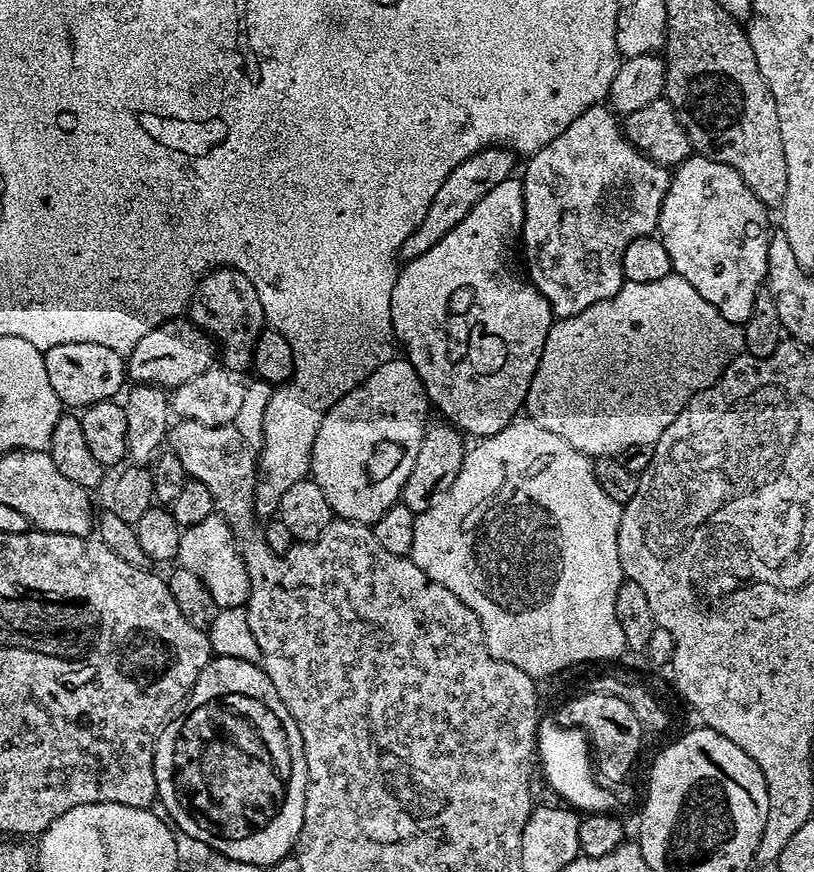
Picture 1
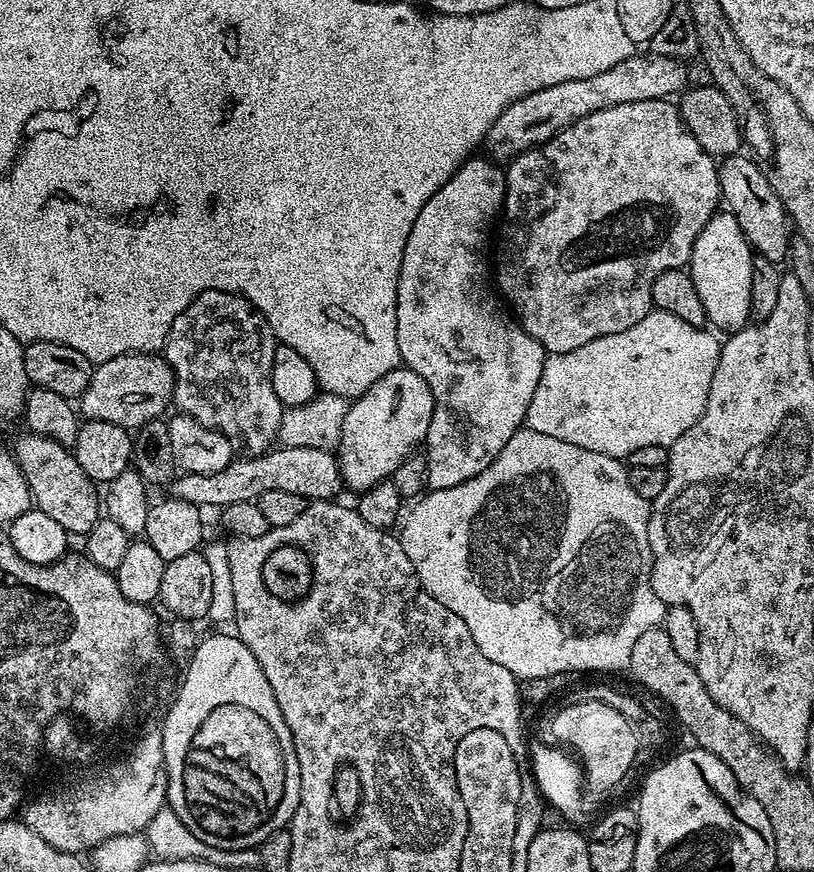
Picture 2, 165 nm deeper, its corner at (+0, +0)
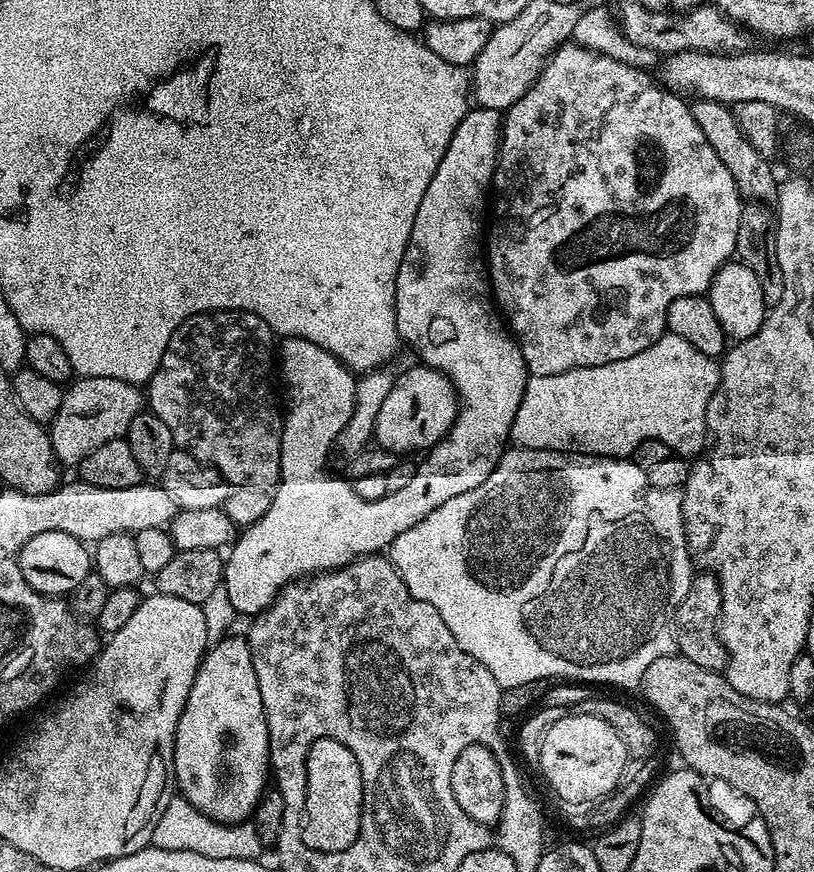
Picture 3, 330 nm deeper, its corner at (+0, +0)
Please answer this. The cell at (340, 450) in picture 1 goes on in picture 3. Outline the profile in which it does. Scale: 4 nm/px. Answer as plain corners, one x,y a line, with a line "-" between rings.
419,367
395,377
395,384
390,394
383,399
382,408
378,412
375,443
397,454
412,454
408,452
432,448
448,433
456,420
458,397
451,380
438,370

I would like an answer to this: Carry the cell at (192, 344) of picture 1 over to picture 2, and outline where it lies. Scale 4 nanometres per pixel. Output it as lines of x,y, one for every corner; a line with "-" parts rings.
131,352
118,358
110,358
110,362
102,362
95,365
90,386
79,397
78,412
84,420
101,420
102,422
114,422
118,426
129,430
139,430
146,422
155,420
165,415
164,411
172,404
172,391
176,385
176,379
168,361
160,354
147,352

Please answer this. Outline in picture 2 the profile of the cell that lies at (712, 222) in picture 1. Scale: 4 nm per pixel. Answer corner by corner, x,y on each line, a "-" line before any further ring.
727,210
717,211
704,223
692,246
690,275
694,290
698,290
698,298
702,298
702,306
708,315
707,323
713,329
721,328
724,334
739,332
750,323
750,274
753,255
752,245

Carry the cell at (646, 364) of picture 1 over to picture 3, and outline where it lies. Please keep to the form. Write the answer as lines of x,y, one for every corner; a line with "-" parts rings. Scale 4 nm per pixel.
665,334
642,350
642,354
618,362
549,376
529,375
518,414
514,414
510,440
517,448
613,458
631,457
632,451
642,442
657,440
666,442
677,456
696,458
706,448
706,406
719,384
720,366
713,357
702,354
702,350
694,350
683,338

